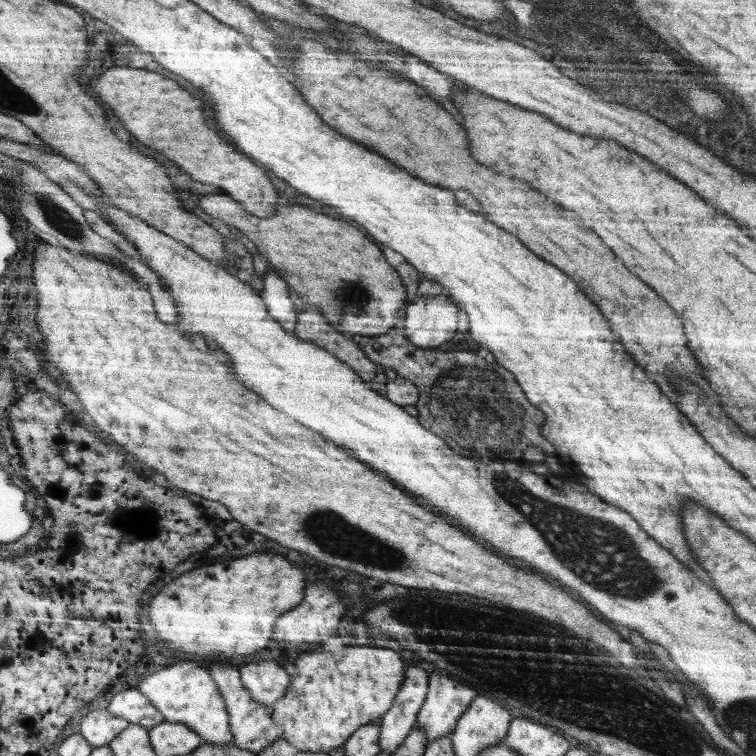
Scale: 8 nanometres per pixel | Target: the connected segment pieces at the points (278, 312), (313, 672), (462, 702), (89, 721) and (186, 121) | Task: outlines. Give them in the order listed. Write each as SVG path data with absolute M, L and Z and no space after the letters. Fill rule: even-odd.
M268 272L264 280L264 290L261 294L264 296L264 302L267 302L267 310L275 317L275 321L287 332L292 333L297 324L298 315L294 308L294 303L290 300L288 288L282 278L278 278L276 272Z
M388 648L316 650L316 654L302 654L295 665L298 676L290 678L288 691L272 706L271 716L282 728L282 738L302 751L328 753L343 746L360 726L378 722L391 710L406 680L404 662Z
M433 672L430 675L430 689L427 699L419 710L416 724L424 730L427 742L452 734L458 718L475 701L477 693L456 680L442 678Z
M100 708L90 712L82 723L80 732L88 738L94 748L111 746L124 730L131 725L128 718L116 716L107 708Z
M118 66L100 74L98 80L94 78L94 92L116 110L118 118L138 142L180 166L194 180L214 184L220 188L221 194L226 192L230 198L236 198L248 212L260 218L274 214L276 192L268 176L264 176L264 170L244 154L236 152L234 146L222 142L206 120L204 102L192 98L192 94L180 88L174 80L160 78L160 74L148 70Z

